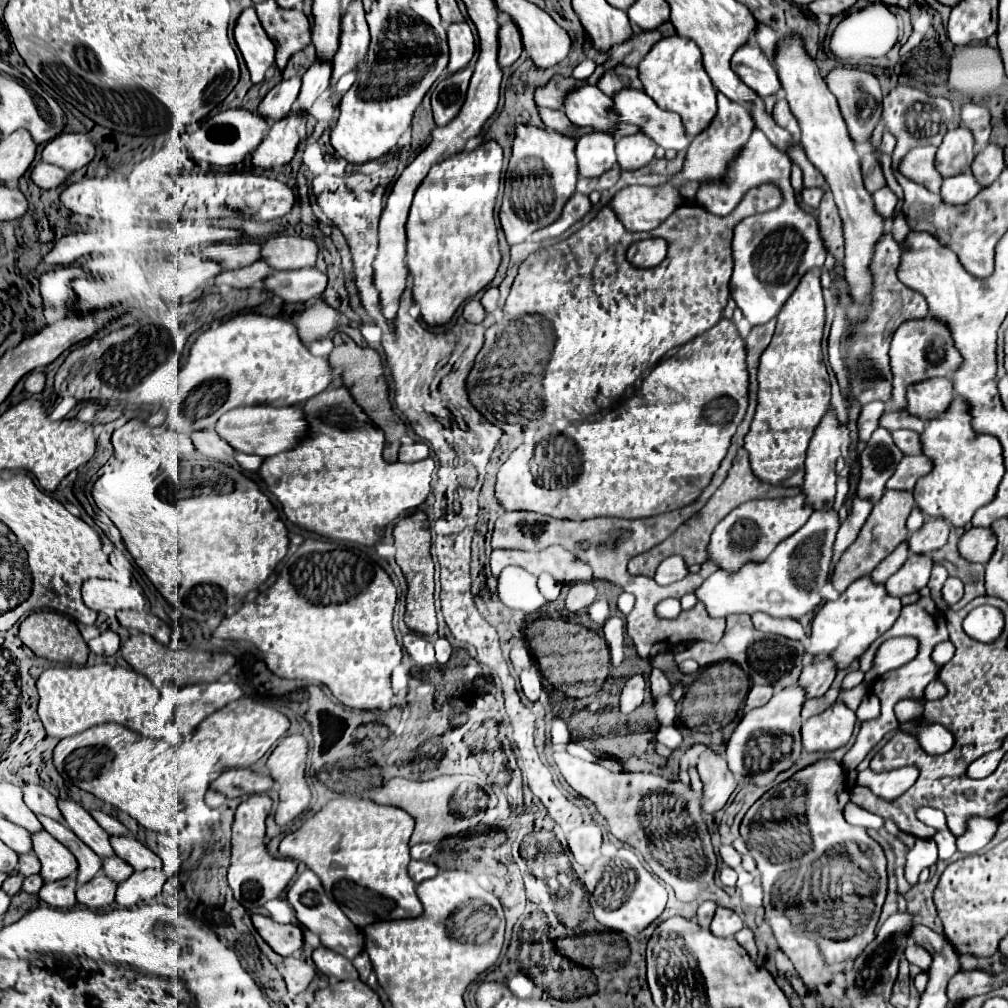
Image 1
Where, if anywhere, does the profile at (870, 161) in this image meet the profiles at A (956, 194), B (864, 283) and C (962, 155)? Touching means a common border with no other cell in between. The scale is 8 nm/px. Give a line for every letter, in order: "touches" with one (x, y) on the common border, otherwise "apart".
A: apart
B: touches (862, 176)
C: apart

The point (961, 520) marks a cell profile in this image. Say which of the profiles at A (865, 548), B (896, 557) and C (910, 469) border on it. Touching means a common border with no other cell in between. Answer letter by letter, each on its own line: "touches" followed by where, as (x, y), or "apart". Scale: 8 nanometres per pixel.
A: touches (914, 498)
B: apart
C: touches (927, 473)

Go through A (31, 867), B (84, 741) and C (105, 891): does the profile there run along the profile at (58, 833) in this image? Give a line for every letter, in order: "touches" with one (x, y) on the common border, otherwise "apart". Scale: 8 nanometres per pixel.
A: apart
B: apart
C: touches (89, 879)

